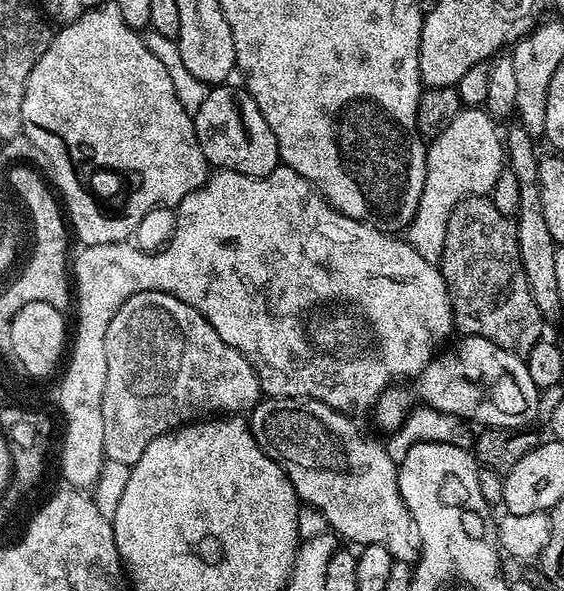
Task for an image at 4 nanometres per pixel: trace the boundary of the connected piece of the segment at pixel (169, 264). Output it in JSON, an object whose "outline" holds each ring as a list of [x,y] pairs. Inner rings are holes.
{"outline":[[[278,167],[270,174],[265,176],[247,176],[246,174],[238,174],[234,170],[226,170],[221,168],[213,171],[209,175],[208,180],[198,190],[194,190],[186,198],[182,198],[182,202],[177,204],[174,209],[176,215],[176,229],[172,232],[172,237],[168,240],[168,245],[161,252],[143,252],[140,248],[135,248],[132,242],[121,242],[118,244],[90,244],[81,247],[80,253],[75,253],[74,264],[76,260],[76,276],[74,272],[74,316],[76,312],[76,337],[74,335],[70,340],[70,352],[72,348],[72,357],[68,360],[68,369],[64,372],[64,381],[60,384],[60,408],[64,411],[64,420],[68,423],[68,429],[64,432],[64,476],[69,480],[71,487],[76,490],[88,490],[96,483],[96,479],[100,476],[100,471],[105,462],[104,443],[102,442],[102,390],[106,390],[106,330],[110,326],[110,318],[114,318],[114,314],[118,314],[118,310],[130,298],[134,298],[134,294],[142,294],[143,292],[161,292],[162,294],[170,294],[174,298],[178,298],[182,302],[186,302],[186,306],[194,306],[194,310],[198,310],[198,314],[202,314],[202,318],[206,318],[206,322],[210,322],[210,326],[214,326],[214,330],[218,330],[218,338],[222,338],[222,342],[226,342],[226,346],[234,346],[234,350],[238,350],[250,362],[250,366],[255,370],[257,378],[260,380],[260,390],[265,397],[269,396],[289,396],[295,400],[317,400],[331,408],[337,408],[339,412],[345,414],[357,414],[356,412],[364,412],[373,407],[380,395],[393,387],[403,376],[415,378],[420,375],[420,371],[427,366],[432,360],[434,353],[437,351],[436,344],[440,344],[447,338],[451,332],[454,332],[452,322],[452,307],[450,306],[450,294],[446,290],[446,282],[442,278],[439,267],[437,265],[426,262],[426,258],[422,258],[422,254],[418,254],[418,250],[414,250],[407,239],[401,238],[399,235],[383,232],[369,224],[363,224],[361,220],[350,218],[346,214],[342,214],[337,208],[333,208],[323,196],[320,195],[314,185],[306,178],[302,178],[302,174],[298,174],[294,170],[286,167]]]}

